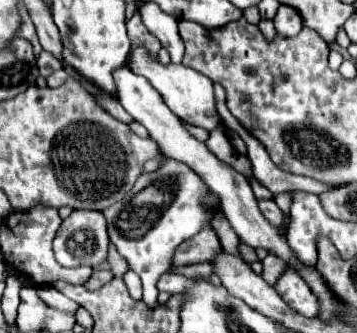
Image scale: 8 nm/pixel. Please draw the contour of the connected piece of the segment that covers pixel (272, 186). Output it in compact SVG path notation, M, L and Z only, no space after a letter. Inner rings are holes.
M216 83L214 84L214 91L216 101L218 101L218 111L220 111L220 117L224 119L226 127L232 129L232 131L236 131L236 133L242 137L242 141L246 143L246 147L248 147L248 157L250 157L250 161L252 161L254 177L256 177L264 187L268 187L274 195L278 195L278 193L282 193L282 191L296 191L296 189L319 195L324 191L337 187L337 185L328 185L316 181L316 179L310 179L310 177L290 175L290 173L278 169L278 167L272 163L272 159L268 157L266 149L264 149L264 147L232 117L232 113L228 111L228 107L226 107L225 89Z

